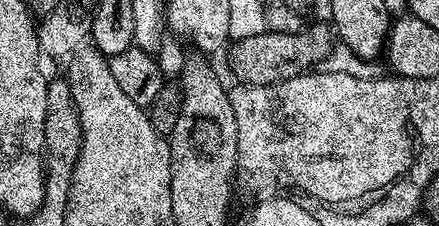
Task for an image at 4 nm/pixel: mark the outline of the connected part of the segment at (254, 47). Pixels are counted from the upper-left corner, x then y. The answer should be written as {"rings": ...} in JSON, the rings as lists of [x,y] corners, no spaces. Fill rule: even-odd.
{"rings":[[[327,22],[324,23],[305,26],[296,33],[278,33],[266,29],[254,37],[235,40],[231,44],[228,63],[240,78],[237,80],[244,85],[274,85],[278,81],[311,72],[317,65],[323,64],[320,62],[332,51],[334,31]]]}

